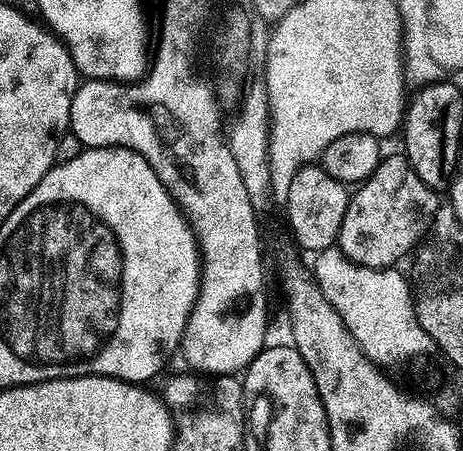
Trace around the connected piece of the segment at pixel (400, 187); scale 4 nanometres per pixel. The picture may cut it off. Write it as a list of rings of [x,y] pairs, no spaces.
[[[404,154],[384,156],[372,177],[350,196],[337,246],[360,267],[396,266],[421,241],[439,205],[436,195],[436,190],[418,177]]]

